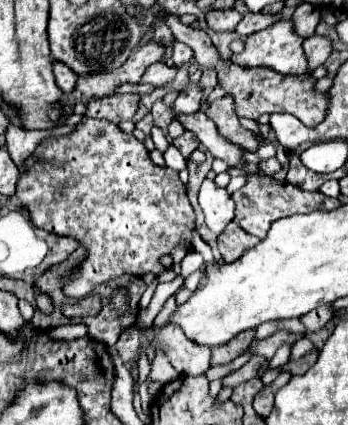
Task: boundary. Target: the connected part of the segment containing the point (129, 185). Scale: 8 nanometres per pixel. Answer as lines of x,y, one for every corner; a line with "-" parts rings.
84,118
84,122
78,124
78,130
70,136
42,140
34,156
42,156
44,162
30,166
28,174
20,178
16,198
26,206
38,228
72,236
88,248
88,258
80,264
78,274
64,286
66,296
84,298
98,284
122,274
158,274
164,270
160,258
172,254
176,246
184,246
186,252
192,250
196,216
178,174
170,168
156,166
150,160
146,146
132,134
120,132
116,124
108,120

